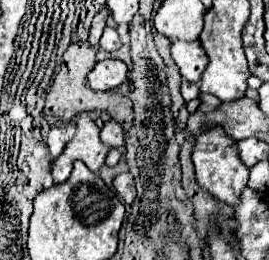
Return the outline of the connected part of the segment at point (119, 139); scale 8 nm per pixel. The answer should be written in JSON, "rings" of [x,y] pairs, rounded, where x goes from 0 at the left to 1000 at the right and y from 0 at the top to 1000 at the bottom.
{"rings":[[[405,462],[375,500],[375,538],[405,569],[450,569],[457,562],[457,492],[450,492],[450,477],[428,469],[428,462]]]}

